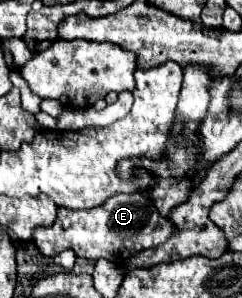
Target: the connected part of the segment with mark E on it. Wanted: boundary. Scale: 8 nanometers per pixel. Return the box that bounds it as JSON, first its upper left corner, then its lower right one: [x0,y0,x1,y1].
[32,192,174,262]

